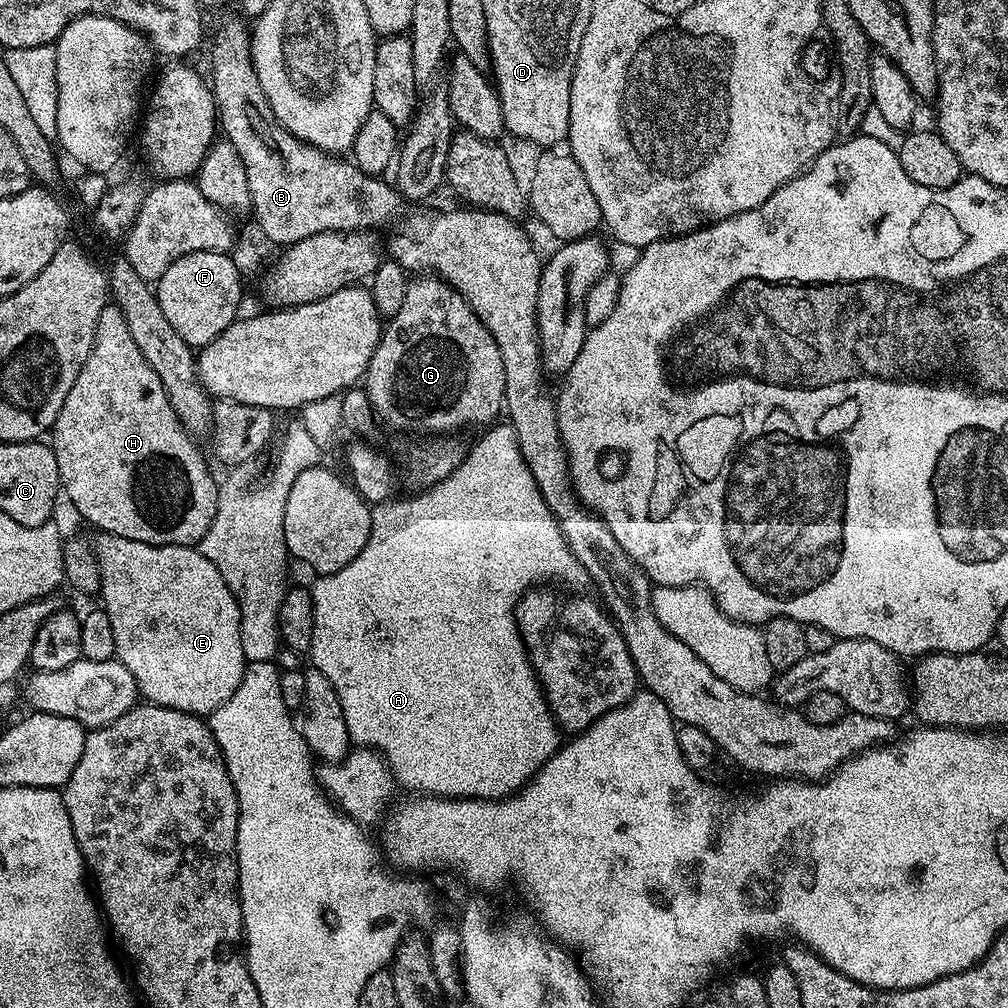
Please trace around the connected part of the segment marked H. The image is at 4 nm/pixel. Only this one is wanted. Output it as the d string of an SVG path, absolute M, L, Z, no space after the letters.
M114 303L104 305L102 314L98 314L98 326L94 334L94 342L78 378L74 378L74 386L70 386L70 394L66 394L66 402L62 402L62 410L56 416L56 423L50 432L50 443L53 452L58 458L58 474L62 485L63 495L68 495L70 503L76 507L76 512L88 524L93 524L96 530L108 532L118 538L126 538L134 542L146 542L147 544L187 544L199 545L200 539L210 530L212 519L216 513L218 502L218 480L212 477L208 464L204 461L202 453L196 449L193 437L182 426L178 414L170 406L170 398L166 398L166 390L154 374L150 362L142 358L142 350L134 343L134 338L126 326L126 318L122 318L122 310Z

